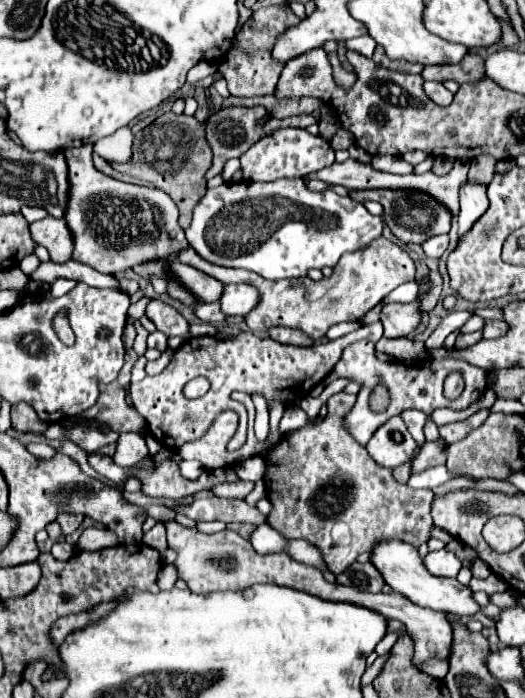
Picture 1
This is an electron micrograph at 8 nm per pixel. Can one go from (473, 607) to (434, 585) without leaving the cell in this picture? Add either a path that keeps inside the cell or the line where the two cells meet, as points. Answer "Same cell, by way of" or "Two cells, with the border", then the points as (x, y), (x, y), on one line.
Same cell, by way of (453, 596)

